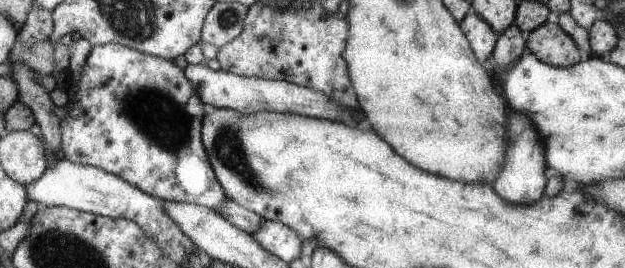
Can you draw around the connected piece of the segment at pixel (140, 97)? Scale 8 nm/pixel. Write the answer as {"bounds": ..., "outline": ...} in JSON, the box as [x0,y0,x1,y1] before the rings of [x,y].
{"bounds":[60,43,229,210],"outline":[[[117,43],[92,47],[75,88],[69,115],[60,123],[60,149],[65,159],[120,175],[162,201],[195,203],[214,210],[229,200],[216,178],[203,143],[203,118],[207,107],[184,70],[174,61]]]}

